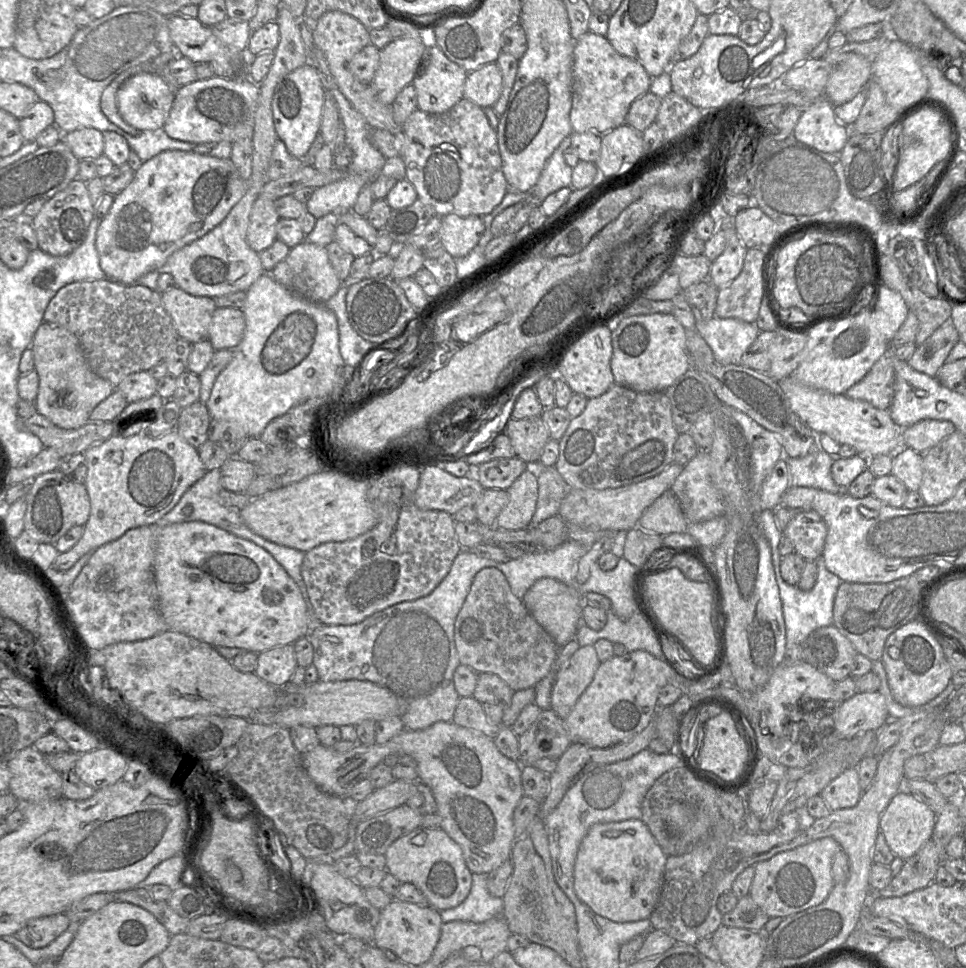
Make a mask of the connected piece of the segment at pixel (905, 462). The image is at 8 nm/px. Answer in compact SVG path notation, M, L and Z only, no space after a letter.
M907 446L902 447L893 455L891 474L901 480L909 491L918 491L922 481L922 455Z

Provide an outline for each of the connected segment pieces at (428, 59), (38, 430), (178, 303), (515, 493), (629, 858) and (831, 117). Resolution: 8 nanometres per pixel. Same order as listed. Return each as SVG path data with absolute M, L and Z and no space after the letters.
M437 45L426 47L411 83L417 93L417 108L430 114L448 111L463 98L467 75Z
M36 412L23 420L23 428L36 435L44 447L55 449L62 458L83 453L115 435L112 422L91 422L77 429L63 429Z
M173 287L161 294L161 300L180 339L190 344L207 340L212 315L216 310L212 298L192 296Z
M528 465L528 469L506 490L509 500L496 519L497 528L508 530L528 528L536 510L537 478L537 471Z
M641 819L597 823L581 841L574 866L574 890L595 913L614 922L650 917L664 882L667 855Z
M818 99L801 109L793 137L828 154L839 154L850 137L850 128L838 121L834 106L827 99Z

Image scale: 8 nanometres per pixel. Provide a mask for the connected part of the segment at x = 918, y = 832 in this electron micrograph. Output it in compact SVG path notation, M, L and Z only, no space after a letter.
M906 789L900 790L889 802L880 817L879 827L886 843L896 857L906 860L932 837L937 814Z

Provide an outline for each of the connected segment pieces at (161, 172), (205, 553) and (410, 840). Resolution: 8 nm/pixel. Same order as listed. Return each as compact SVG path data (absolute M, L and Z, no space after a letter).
M168 150L142 163L131 183L114 196L114 202L98 226L96 249L106 277L124 285L135 284L144 274L161 270L176 250L201 238L228 215L248 189L231 159L220 159L194 151Z
M192 521L158 527L153 571L158 593L159 612L168 625L169 630L183 633L205 642L212 647L240 648L253 653L261 653L278 646L293 645L297 639L309 633L309 618L306 602L297 584L284 568L263 548L214 525L200 521Z
M419 827L396 839L385 853L386 870L402 883L412 883L427 898L429 905L438 911L454 908L468 896L473 873L469 870L460 845L441 828Z

